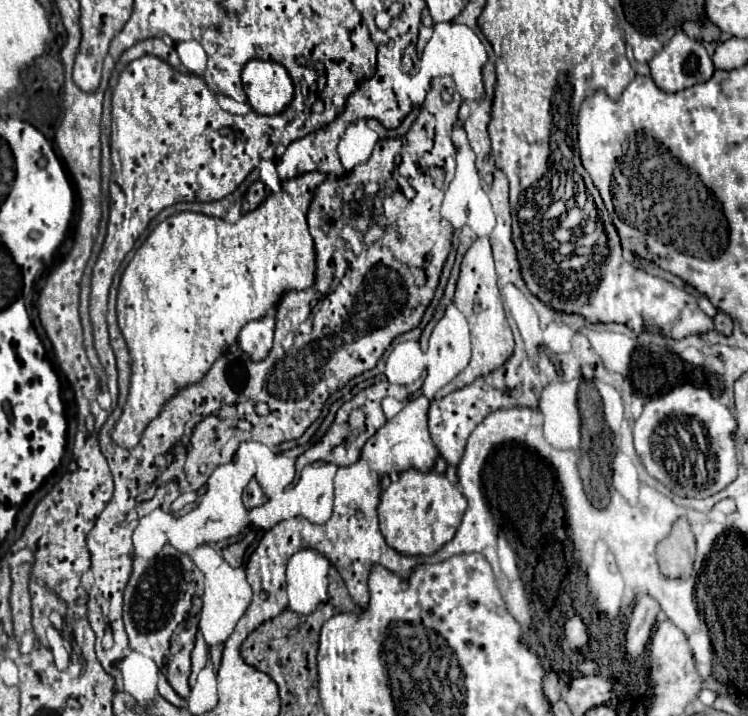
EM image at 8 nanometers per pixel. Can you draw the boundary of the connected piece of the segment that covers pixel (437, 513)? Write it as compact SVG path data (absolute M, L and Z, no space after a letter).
M408 468L400 472L398 480L382 492L378 504L378 518L380 530L394 550L408 556L428 556L454 536L464 510L466 498L458 490L458 486L448 480L446 474Z

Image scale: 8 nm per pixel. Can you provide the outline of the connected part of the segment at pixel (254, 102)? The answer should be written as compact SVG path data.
M258 58L244 66L242 84L252 110L258 114L282 112L294 94L294 86L286 68L278 62Z

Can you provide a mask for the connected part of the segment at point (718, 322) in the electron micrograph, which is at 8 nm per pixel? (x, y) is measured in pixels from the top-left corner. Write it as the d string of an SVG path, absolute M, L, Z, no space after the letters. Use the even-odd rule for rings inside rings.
M718 312L718 314L714 316L714 326L716 326L716 330L718 330L720 334L724 334L724 336L730 336L730 334L732 334L732 318L730 318L728 314L724 314L724 312Z

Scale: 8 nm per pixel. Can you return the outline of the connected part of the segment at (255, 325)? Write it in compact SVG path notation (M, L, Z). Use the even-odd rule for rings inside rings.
M264 316L248 322L240 330L238 344L246 354L252 356L252 360L262 360L266 358L266 352L270 352L272 336L274 336L274 318Z

